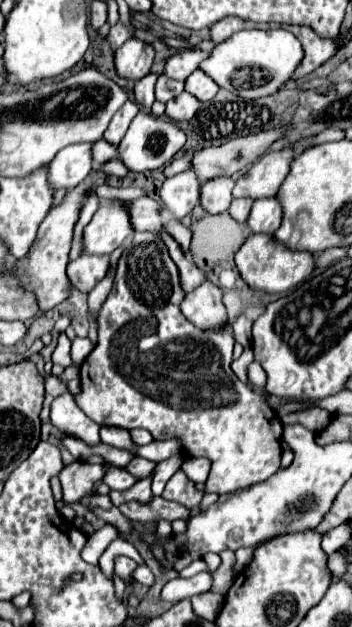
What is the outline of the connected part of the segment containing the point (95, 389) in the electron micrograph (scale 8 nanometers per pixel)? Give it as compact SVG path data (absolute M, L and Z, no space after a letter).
M134 233L132 241L126 245L128 249L122 253L122 257L118 259L118 269L116 269L116 277L114 277L114 287L108 295L108 299L104 301L102 309L100 309L100 317L98 317L98 345L94 347L94 351L86 357L86 361L80 367L80 379L82 379L82 391L76 395L76 403L78 407L100 427L108 425L108 427L122 427L122 429L148 429L154 437L154 441L166 441L166 439L178 439L182 443L182 455L184 457L206 457L212 463L210 469L210 477L206 481L206 493L232 493L238 489L246 489L250 485L262 483L266 481L270 475L274 475L280 467L280 459L282 459L282 421L280 417L270 409L270 405L258 395L254 393L246 383L242 383L234 371L230 369L232 363L232 347L234 347L234 337L232 331L222 329L222 331L200 331L196 329L180 311L180 303L184 299L184 291L178 283L178 269L174 265L174 261L168 255L168 249L164 245L164 241L156 235L156 233Z

